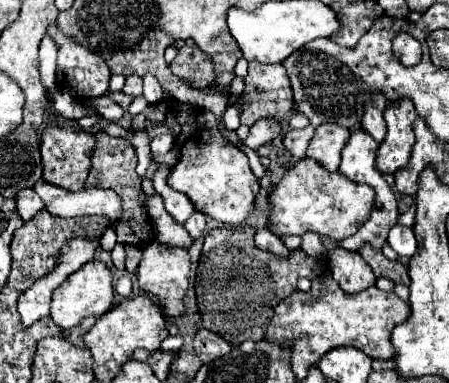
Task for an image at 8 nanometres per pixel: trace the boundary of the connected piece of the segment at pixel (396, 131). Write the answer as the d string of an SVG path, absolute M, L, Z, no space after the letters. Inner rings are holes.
M403 98L385 108L387 136L379 144L379 154L377 154L377 168L383 174L395 174L397 170L407 166L415 142L415 134L411 128L415 118L417 112L409 98Z

